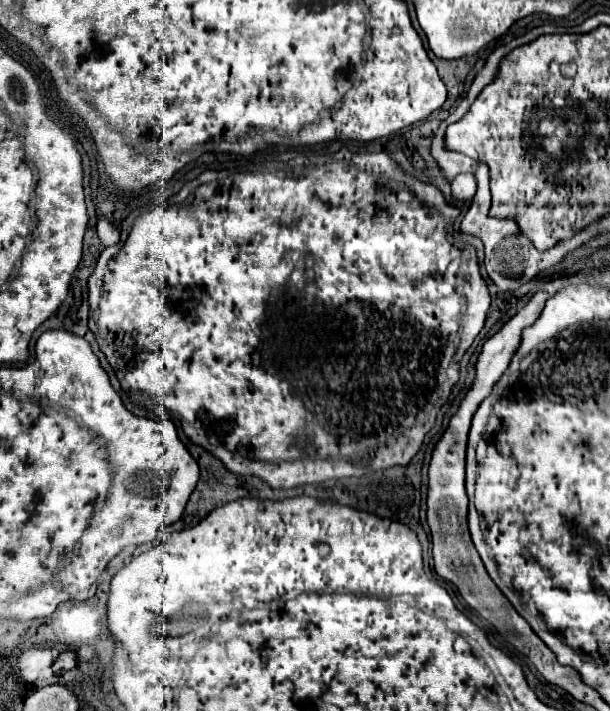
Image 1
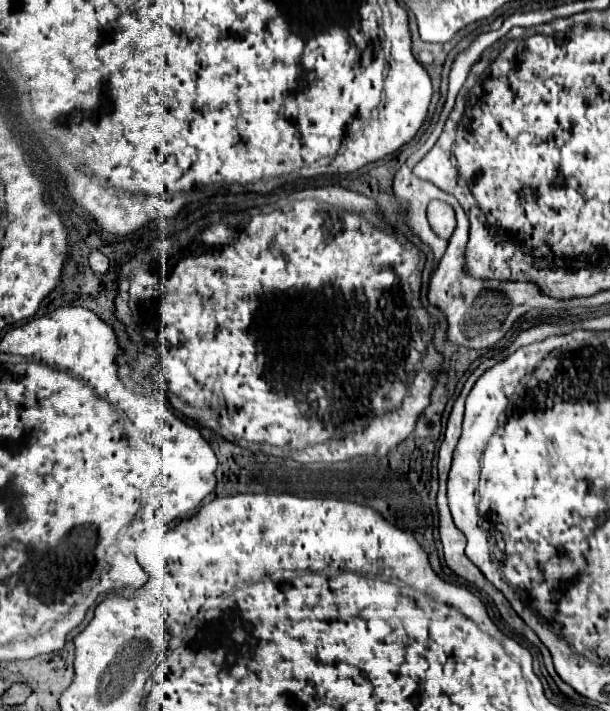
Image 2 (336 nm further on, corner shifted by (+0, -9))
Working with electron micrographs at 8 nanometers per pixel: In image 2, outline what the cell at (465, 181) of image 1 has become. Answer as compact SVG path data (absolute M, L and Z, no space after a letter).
M440 200L428 204L428 220L430 220L430 226L436 230L436 234L442 238L450 238L456 228L456 216L452 206Z

